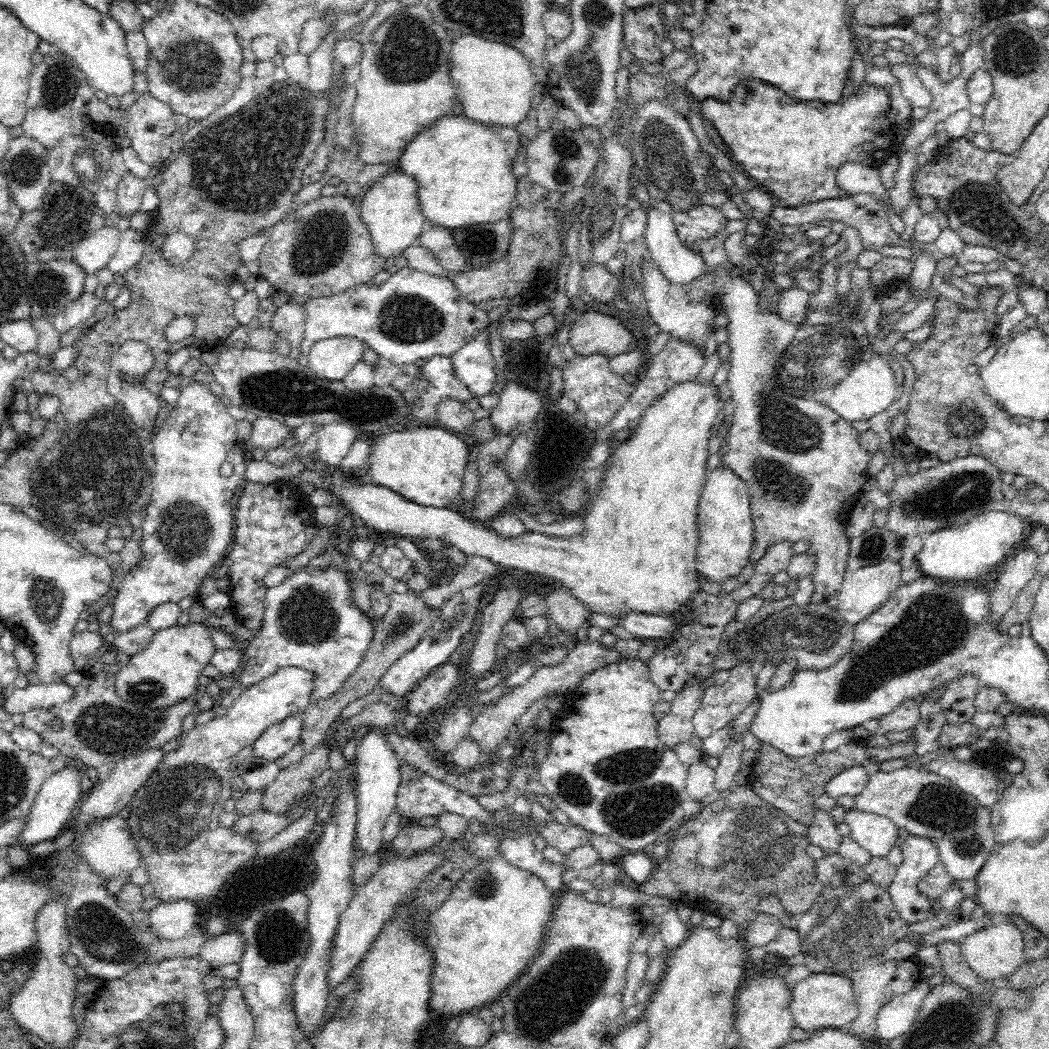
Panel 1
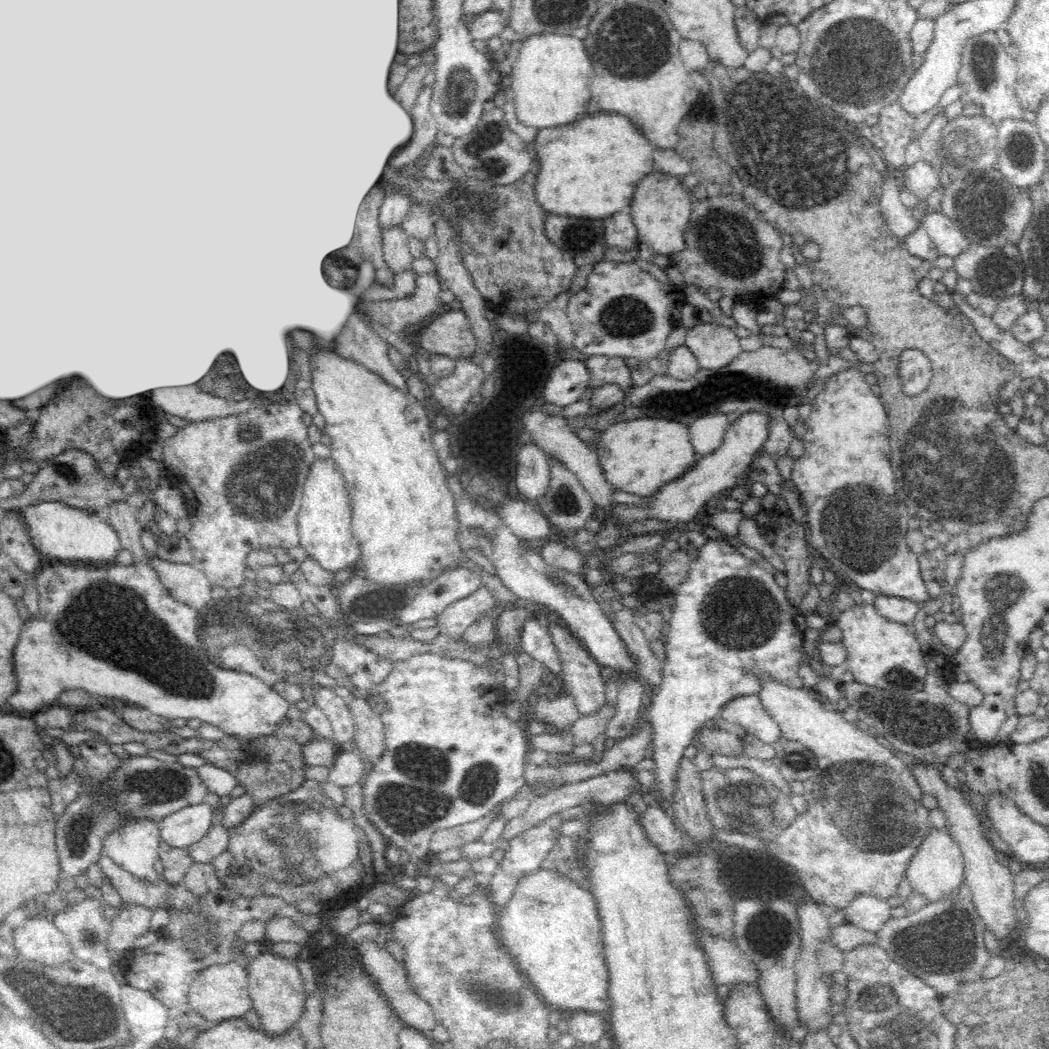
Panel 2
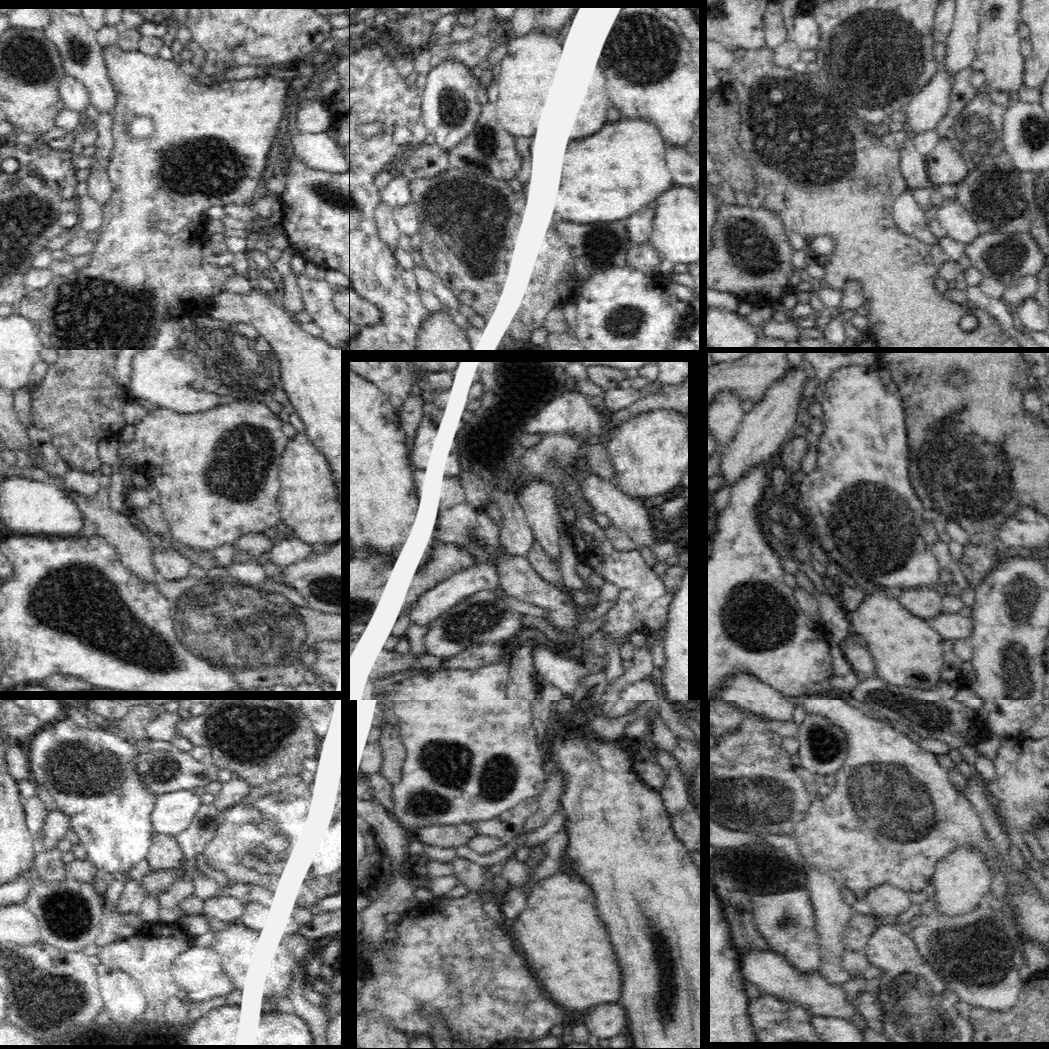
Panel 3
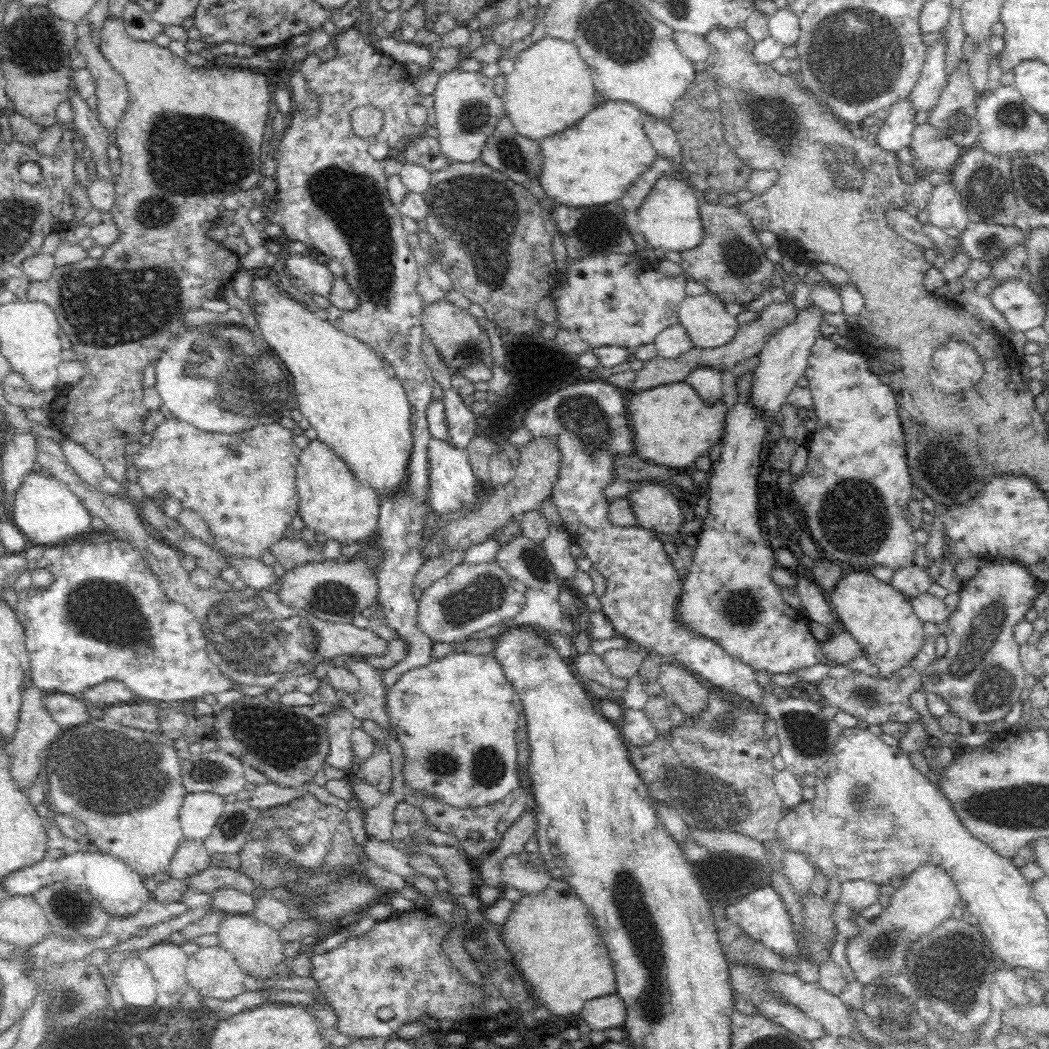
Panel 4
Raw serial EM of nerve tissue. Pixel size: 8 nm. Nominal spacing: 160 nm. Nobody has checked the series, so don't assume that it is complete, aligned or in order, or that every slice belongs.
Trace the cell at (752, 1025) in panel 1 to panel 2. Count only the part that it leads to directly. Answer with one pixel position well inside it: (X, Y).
(277, 991)

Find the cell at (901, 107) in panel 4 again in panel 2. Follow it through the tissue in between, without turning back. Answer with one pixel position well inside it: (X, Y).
(940, 69)

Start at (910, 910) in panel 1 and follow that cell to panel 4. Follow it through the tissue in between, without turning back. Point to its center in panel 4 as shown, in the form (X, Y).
(128, 788)

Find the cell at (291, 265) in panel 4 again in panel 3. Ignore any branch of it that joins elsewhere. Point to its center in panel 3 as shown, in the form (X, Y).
(317, 296)

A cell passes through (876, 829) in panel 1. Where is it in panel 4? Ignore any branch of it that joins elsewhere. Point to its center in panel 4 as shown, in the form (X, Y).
(200, 813)

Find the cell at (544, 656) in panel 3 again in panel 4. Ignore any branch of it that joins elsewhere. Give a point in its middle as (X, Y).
(591, 666)

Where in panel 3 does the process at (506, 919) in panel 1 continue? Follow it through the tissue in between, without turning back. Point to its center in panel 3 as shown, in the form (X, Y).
(564, 941)

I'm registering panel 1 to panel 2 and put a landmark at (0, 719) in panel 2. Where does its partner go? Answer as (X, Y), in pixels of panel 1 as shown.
(1048, 719)

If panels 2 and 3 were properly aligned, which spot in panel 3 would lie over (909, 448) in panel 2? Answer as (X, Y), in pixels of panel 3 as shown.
(921, 452)

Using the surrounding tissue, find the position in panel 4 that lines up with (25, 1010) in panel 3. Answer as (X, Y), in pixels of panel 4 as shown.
(42, 1017)

